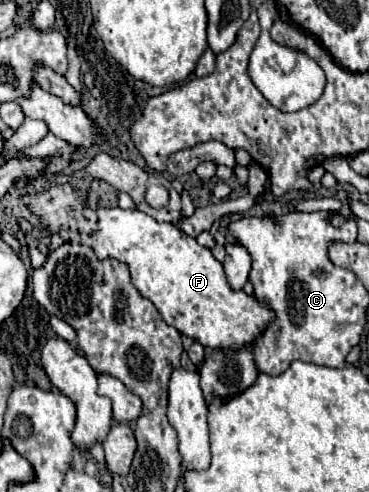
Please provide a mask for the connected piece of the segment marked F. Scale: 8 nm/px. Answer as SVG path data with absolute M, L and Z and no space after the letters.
M51 186L49 190L37 194L35 198L23 196L23 204L29 204L33 212L39 216L41 226L47 228L51 234L61 232L63 240L75 240L91 246L99 258L117 258L125 264L129 264L131 280L135 288L149 298L157 310L161 312L163 320L169 326L175 326L183 336L189 336L193 340L199 340L203 346L211 350L239 350L239 348L253 348L255 340L263 334L267 324L275 320L275 312L255 296L245 294L243 290L233 290L225 278L223 264L215 260L209 248L203 248L197 244L195 238L187 236L179 228L167 222L157 222L155 218L147 216L139 210L121 210L121 208L85 208L81 202L83 194L71 186Z

